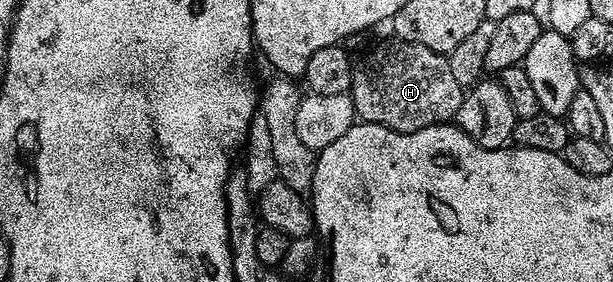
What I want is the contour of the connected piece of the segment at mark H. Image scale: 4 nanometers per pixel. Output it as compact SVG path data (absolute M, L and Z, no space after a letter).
M396 38L388 39L367 49L361 57L356 57L351 89L354 113L364 123L378 124L390 128L392 132L418 132L419 129L429 128L433 124L452 121L461 109L463 85L455 82L455 77L451 75L448 55L427 50L427 46L403 42Z

